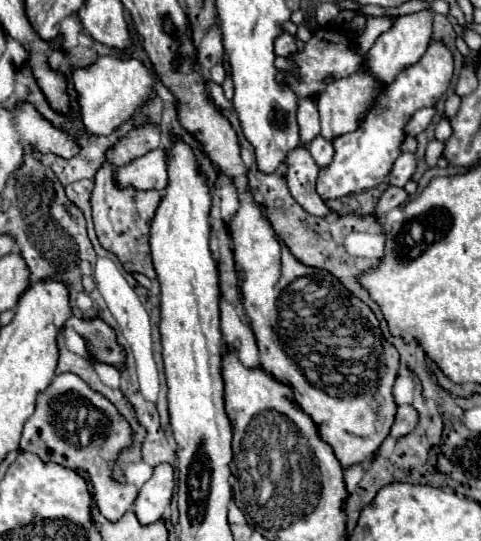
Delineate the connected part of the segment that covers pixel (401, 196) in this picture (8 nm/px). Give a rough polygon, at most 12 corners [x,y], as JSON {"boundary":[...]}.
{"boundary":[[390,186],[378,202],[376,218],[408,200],[404,188]]}

